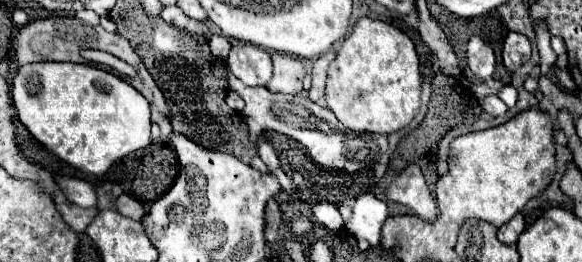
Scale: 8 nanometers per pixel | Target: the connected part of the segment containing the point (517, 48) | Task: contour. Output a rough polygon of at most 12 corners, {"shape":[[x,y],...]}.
{"shape":[[515,31],[503,43],[503,65],[517,71],[531,59],[529,39]]}

